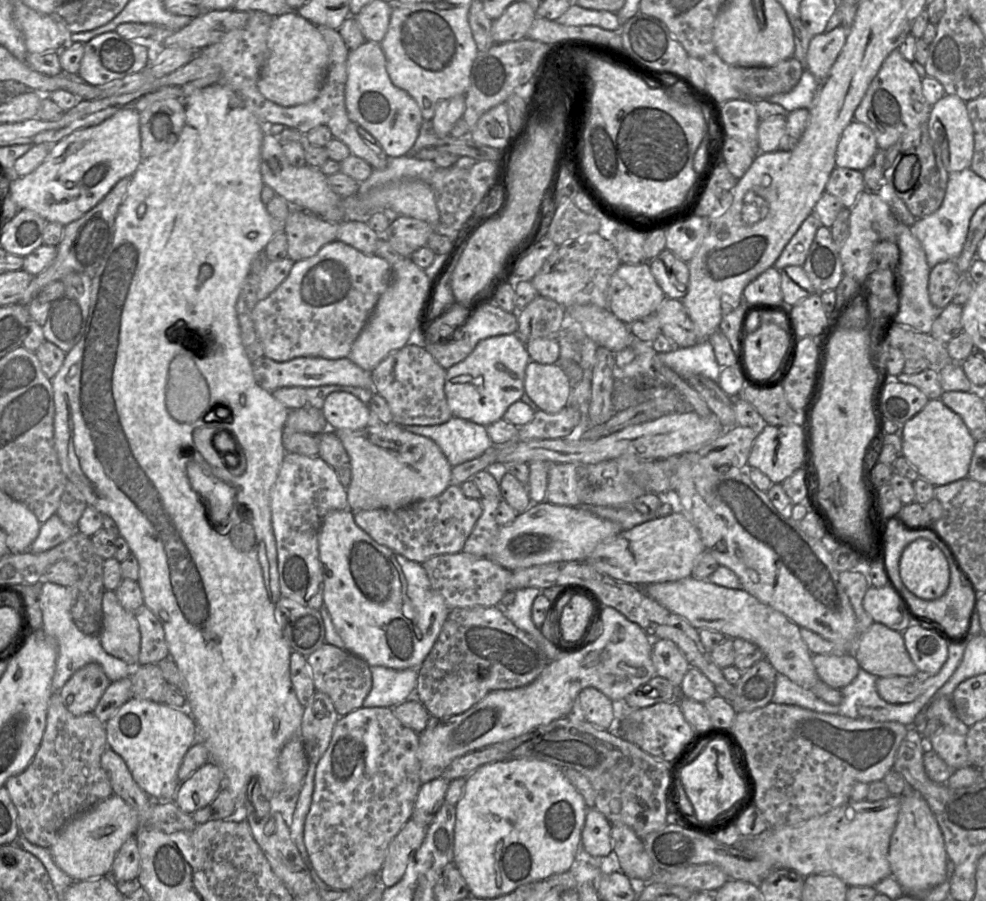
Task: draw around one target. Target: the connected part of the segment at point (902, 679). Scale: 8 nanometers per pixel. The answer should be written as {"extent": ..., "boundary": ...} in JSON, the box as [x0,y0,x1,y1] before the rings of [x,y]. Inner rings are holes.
{"extent":[876,676,923,704],"boundary":[[[923,676],[878,677],[876,689],[879,696],[888,703],[903,704],[914,701],[922,692]]]}

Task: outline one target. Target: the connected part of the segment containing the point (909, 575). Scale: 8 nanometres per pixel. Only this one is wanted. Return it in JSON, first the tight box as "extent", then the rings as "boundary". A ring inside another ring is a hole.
{"extent":[899,538,950,600],"boundary":[[[925,538],[914,540],[903,550],[899,574],[905,587],[924,600],[943,596],[950,582],[945,555],[935,543]]]}

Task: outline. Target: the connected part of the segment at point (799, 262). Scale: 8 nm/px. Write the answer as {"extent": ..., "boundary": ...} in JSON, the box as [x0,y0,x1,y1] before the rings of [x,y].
{"extent":[774,210,820,270],"boundary":[[[813,210],[785,246],[778,259],[775,261],[774,267],[777,270],[782,270],[787,266],[803,267],[810,246],[820,226],[820,221]]]}

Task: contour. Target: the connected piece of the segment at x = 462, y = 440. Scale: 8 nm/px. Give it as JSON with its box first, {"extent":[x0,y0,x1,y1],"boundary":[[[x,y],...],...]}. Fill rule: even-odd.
{"extent":[402,417,494,467],"boundary":[[[456,417],[438,425],[402,427],[434,441],[452,467],[478,458],[494,446],[485,426]]]}

